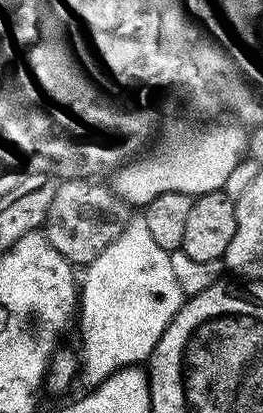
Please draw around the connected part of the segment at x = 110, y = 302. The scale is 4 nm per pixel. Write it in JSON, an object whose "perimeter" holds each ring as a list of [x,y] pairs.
{"perimeter":[[[131,217],[128,218],[122,233],[92,263],[86,264],[85,271],[87,271],[87,276],[84,279],[82,276],[81,279],[81,313],[83,309],[83,317],[81,319],[83,325],[83,367],[81,363],[81,375],[88,379],[88,384],[98,385],[104,383],[120,367],[133,367],[148,360],[150,354],[155,351],[157,341],[165,333],[166,327],[170,325],[178,311],[183,308],[185,296],[181,285],[177,281],[177,277],[173,273],[171,256],[172,252],[161,249],[161,245],[157,245],[157,241],[153,241],[153,236],[149,233],[149,228],[145,226],[145,221],[142,217]]]}

